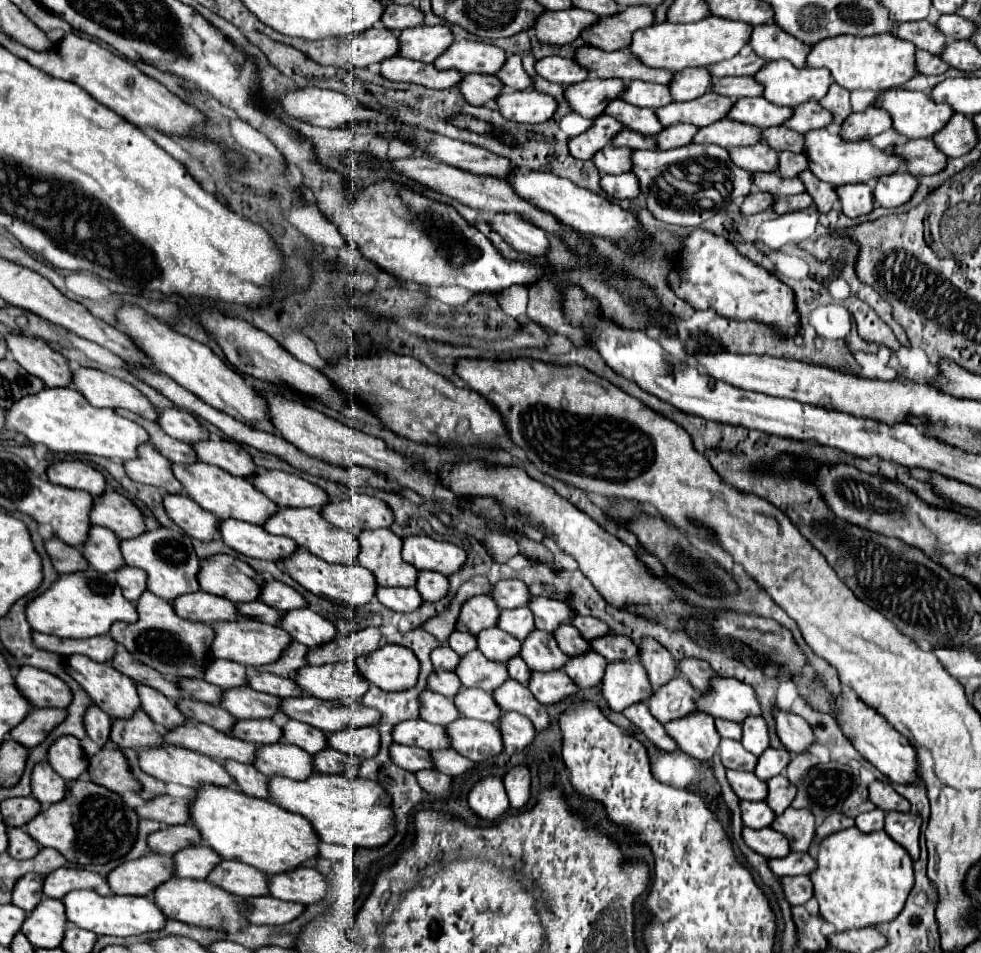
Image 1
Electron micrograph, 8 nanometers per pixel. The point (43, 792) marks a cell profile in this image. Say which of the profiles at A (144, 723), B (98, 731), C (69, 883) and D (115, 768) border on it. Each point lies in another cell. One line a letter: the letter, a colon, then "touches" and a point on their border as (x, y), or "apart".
A: apart
B: apart
C: apart
D: apart

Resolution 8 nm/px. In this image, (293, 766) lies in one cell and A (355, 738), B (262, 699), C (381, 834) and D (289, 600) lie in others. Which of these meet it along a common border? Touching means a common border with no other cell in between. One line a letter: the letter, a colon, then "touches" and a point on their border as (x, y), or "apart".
A: apart
B: apart
C: touches (290, 777)
D: apart

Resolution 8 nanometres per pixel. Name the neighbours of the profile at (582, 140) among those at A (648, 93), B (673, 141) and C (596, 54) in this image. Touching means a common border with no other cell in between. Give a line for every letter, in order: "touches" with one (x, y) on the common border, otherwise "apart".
A: apart
B: apart
C: apart

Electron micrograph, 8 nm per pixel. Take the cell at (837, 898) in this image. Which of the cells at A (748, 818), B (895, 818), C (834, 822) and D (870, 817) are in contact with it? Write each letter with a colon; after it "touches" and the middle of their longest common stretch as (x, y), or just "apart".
A: apart
B: touches (898, 843)
C: touches (837, 831)
D: touches (867, 832)

